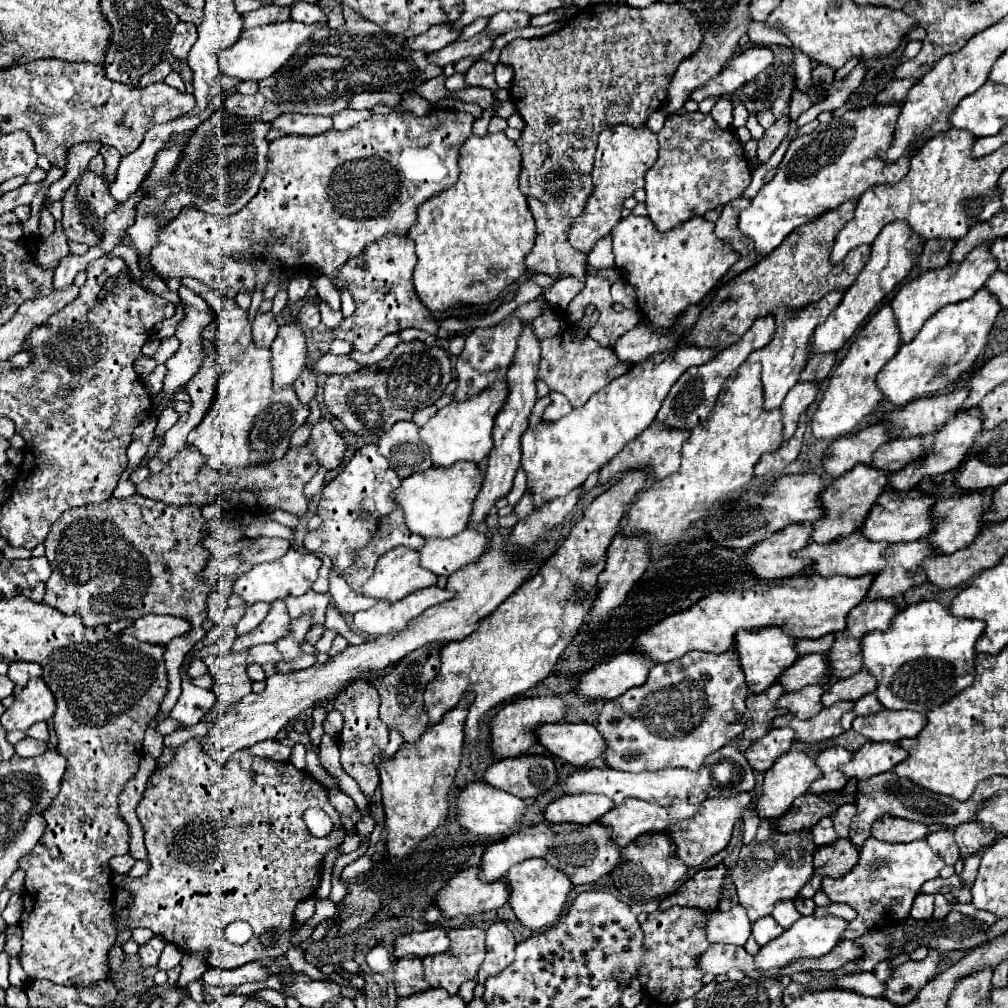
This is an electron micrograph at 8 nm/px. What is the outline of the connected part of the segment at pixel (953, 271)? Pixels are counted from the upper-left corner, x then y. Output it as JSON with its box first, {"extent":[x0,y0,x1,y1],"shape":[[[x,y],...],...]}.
{"extent":[892,241,998,343],"shape":[[[986,241],[978,247],[974,247],[964,257],[962,263],[950,261],[946,267],[928,269],[928,271],[920,273],[918,277],[906,281],[898,289],[896,297],[892,299],[892,309],[894,309],[896,319],[898,319],[898,327],[900,327],[900,333],[902,333],[902,343],[912,341],[918,335],[918,331],[922,329],[922,325],[926,323],[926,319],[932,317],[938,309],[942,309],[944,305],[950,305],[950,303],[970,299],[986,283],[986,279],[998,269],[998,263],[990,253],[990,245],[992,245],[992,241]]]}

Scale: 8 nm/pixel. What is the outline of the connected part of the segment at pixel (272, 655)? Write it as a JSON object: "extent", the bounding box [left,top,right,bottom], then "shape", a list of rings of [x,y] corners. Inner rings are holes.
{"extent":[248,643,282,665],"shape":[[[262,643],[262,645],[256,645],[248,651],[248,663],[264,665],[264,663],[276,663],[280,659],[282,657],[280,657],[278,649],[272,643]]]}

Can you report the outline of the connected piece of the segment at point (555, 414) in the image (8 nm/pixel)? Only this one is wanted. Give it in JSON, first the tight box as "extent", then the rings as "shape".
{"extent":[544,391,572,421],"shape":[[[552,391],[552,393],[550,393],[550,399],[552,399],[552,403],[550,403],[548,409],[544,411],[544,421],[558,421],[558,419],[566,417],[566,415],[572,411],[570,401],[568,401],[562,393]]]}

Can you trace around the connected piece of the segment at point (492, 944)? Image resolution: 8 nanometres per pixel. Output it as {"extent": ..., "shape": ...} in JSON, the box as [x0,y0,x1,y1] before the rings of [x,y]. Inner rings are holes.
{"extent":[478,923,516,983],"shape":[[[492,923],[486,931],[486,959],[478,971],[478,983],[484,983],[490,975],[498,975],[514,961],[516,939],[504,923]]]}

